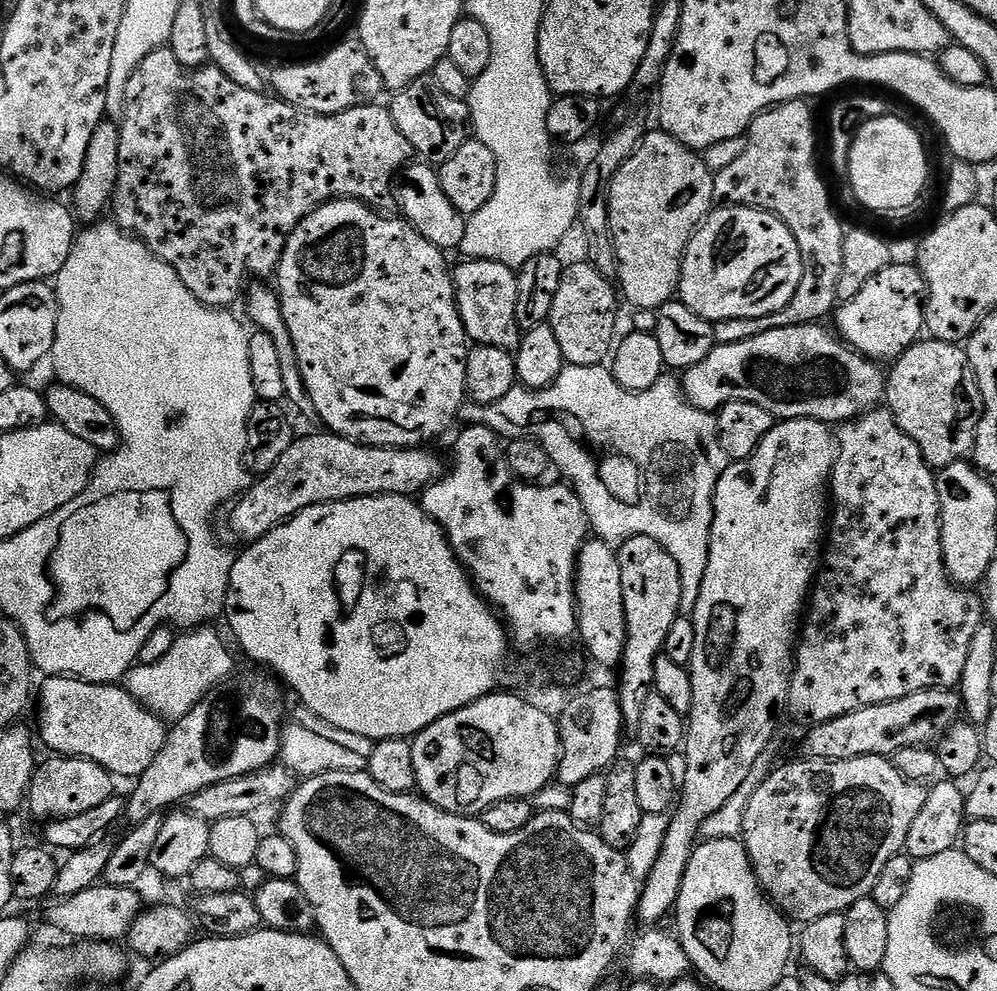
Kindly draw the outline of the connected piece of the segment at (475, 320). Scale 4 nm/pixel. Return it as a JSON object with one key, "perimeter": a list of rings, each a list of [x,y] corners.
{"perimeter":[[[461,259],[461,264],[455,265],[452,272],[452,285],[456,291],[458,314],[462,318],[462,326],[466,330],[469,341],[473,345],[485,344],[498,346],[502,350],[512,352],[520,347],[522,329],[518,326],[518,275],[508,264],[493,260]]]}

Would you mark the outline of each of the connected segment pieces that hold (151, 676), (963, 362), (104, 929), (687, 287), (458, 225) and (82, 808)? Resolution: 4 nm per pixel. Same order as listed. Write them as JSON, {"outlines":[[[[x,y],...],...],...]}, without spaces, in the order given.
{"outlines":[[[[201,626],[177,635],[174,646],[160,661],[153,664],[133,664],[125,674],[122,687],[139,702],[149,708],[155,716],[165,722],[181,720],[211,688],[217,688],[233,675],[232,652],[224,645],[224,640],[212,629]]],[[[921,338],[897,356],[886,376],[886,408],[896,419],[896,424],[922,450],[924,461],[939,470],[969,455],[974,446],[976,427],[980,421],[980,391],[968,353],[960,344],[951,344],[931,338]]],[[[105,882],[82,890],[73,896],[57,899],[48,912],[48,920],[60,932],[88,942],[116,942],[132,927],[134,918],[142,911],[142,903],[133,887],[112,887]]],[[[716,206],[704,217],[704,223],[697,228],[684,251],[678,299],[709,322],[738,318],[753,320],[781,312],[790,298],[794,298],[798,282],[802,282],[802,254],[798,242],[794,242],[792,231],[774,213],[764,212],[761,208]]],[[[409,162],[405,164],[395,177],[394,191],[399,215],[411,224],[415,232],[422,234],[426,242],[438,246],[441,250],[459,249],[462,238],[466,234],[468,222],[464,213],[459,212],[454,206],[454,202],[446,198],[446,190],[442,190],[440,173],[431,163]]],[[[80,756],[51,757],[39,765],[32,773],[32,782],[26,793],[26,808],[29,808],[40,822],[70,818],[74,814],[86,814],[86,810],[94,810],[94,806],[106,802],[114,795],[114,777],[101,764],[93,760],[83,760]]]]}

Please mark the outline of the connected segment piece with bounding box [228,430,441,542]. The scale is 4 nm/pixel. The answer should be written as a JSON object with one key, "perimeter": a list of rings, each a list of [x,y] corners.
{"perimeter":[[[327,430],[321,431],[321,433],[321,436],[304,436],[301,440],[293,439],[273,468],[261,475],[231,505],[233,508],[232,513],[228,516],[228,528],[238,539],[244,540],[243,542],[261,540],[271,528],[283,524],[290,516],[297,516],[299,512],[306,510],[312,504],[335,504],[338,500],[353,500],[356,496],[415,497],[417,494],[423,493],[437,473],[441,471],[441,469],[439,470],[439,458],[434,453],[427,452],[427,447],[424,446],[383,448],[382,446],[359,444],[356,440],[348,440],[345,436],[335,435]]]}

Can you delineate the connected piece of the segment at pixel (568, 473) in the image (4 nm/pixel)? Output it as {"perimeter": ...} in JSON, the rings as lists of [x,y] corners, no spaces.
{"perimeter":[[[569,364],[558,374],[558,378],[554,383],[549,384],[547,388],[525,388],[517,386],[510,390],[510,394],[506,394],[506,398],[498,398],[498,402],[493,404],[474,404],[465,403],[460,409],[459,419],[468,424],[485,424],[490,430],[494,430],[496,435],[501,438],[527,438],[537,440],[546,450],[549,461],[561,472],[563,479],[567,481],[573,492],[579,496],[584,513],[588,515],[588,527],[599,539],[605,540],[606,543],[613,546],[619,546],[624,543],[630,536],[649,536],[654,538],[664,547],[670,554],[670,558],[674,558],[674,562],[678,562],[678,574],[682,578],[682,586],[684,593],[682,594],[682,602],[680,603],[681,613],[691,614],[696,608],[698,602],[698,594],[702,586],[702,578],[706,574],[706,562],[710,554],[710,534],[712,533],[712,499],[716,493],[716,487],[720,481],[722,473],[728,469],[729,458],[722,450],[722,446],[718,442],[718,434],[716,433],[716,417],[713,413],[704,412],[700,408],[696,408],[684,396],[683,387],[671,376],[665,374],[661,376],[658,382],[654,382],[654,386],[650,386],[641,392],[634,390],[626,390],[623,386],[613,378],[611,371],[607,367],[597,366],[574,366]]]}

